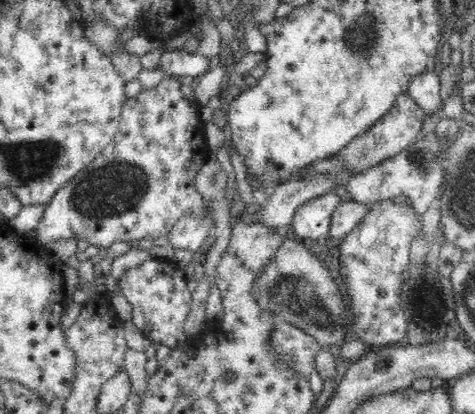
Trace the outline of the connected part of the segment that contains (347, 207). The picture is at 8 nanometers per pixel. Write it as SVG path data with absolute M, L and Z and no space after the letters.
M353 201L339 203L331 215L328 241L348 235L367 214L370 204L359 204Z

